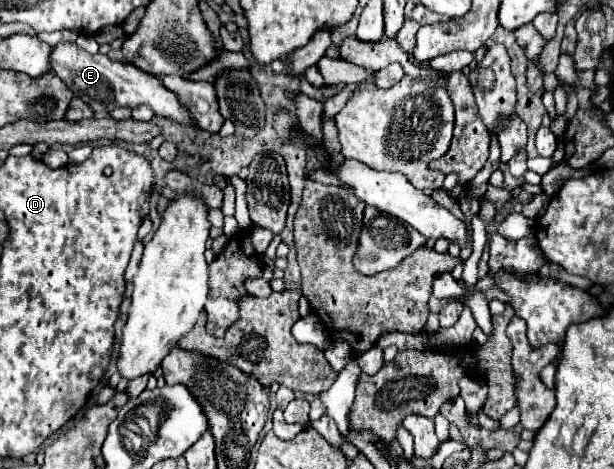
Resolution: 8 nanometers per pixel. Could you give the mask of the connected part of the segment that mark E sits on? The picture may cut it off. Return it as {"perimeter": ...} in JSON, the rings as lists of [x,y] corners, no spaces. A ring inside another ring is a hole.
{"perimeter":[[[58,42],[52,46],[52,72],[70,86],[74,96],[82,98],[86,104],[90,104],[96,112],[96,116],[106,116],[110,110],[118,106],[134,108],[136,104],[148,104],[156,116],[170,118],[178,124],[192,126],[192,118],[188,116],[188,110],[180,106],[174,92],[164,88],[158,78],[146,74],[144,70],[126,64],[110,60],[104,54],[88,54],[86,50],[80,50],[74,42]]]}

